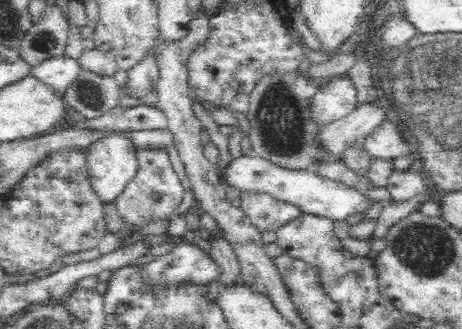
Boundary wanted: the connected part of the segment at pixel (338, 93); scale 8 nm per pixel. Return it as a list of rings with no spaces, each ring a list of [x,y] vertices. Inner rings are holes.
[[[348,71],[333,76],[325,92],[312,100],[317,120],[331,122],[353,112],[358,106],[359,91]]]

